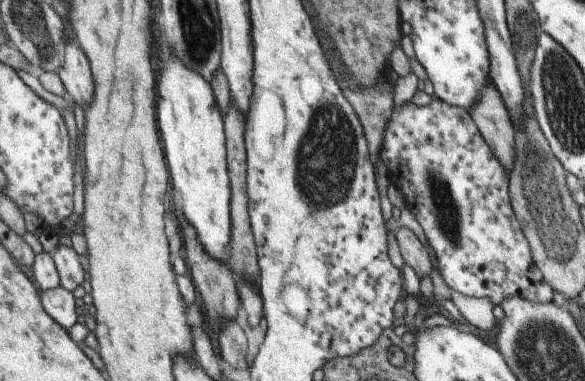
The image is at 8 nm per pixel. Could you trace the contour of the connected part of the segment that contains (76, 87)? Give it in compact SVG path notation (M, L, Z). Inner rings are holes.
M68 42L64 46L64 62L56 70L58 78L64 87L66 99L68 96L84 106L88 98L92 98L92 80L90 80L90 70L88 62L82 54L82 50L76 46L76 42Z

